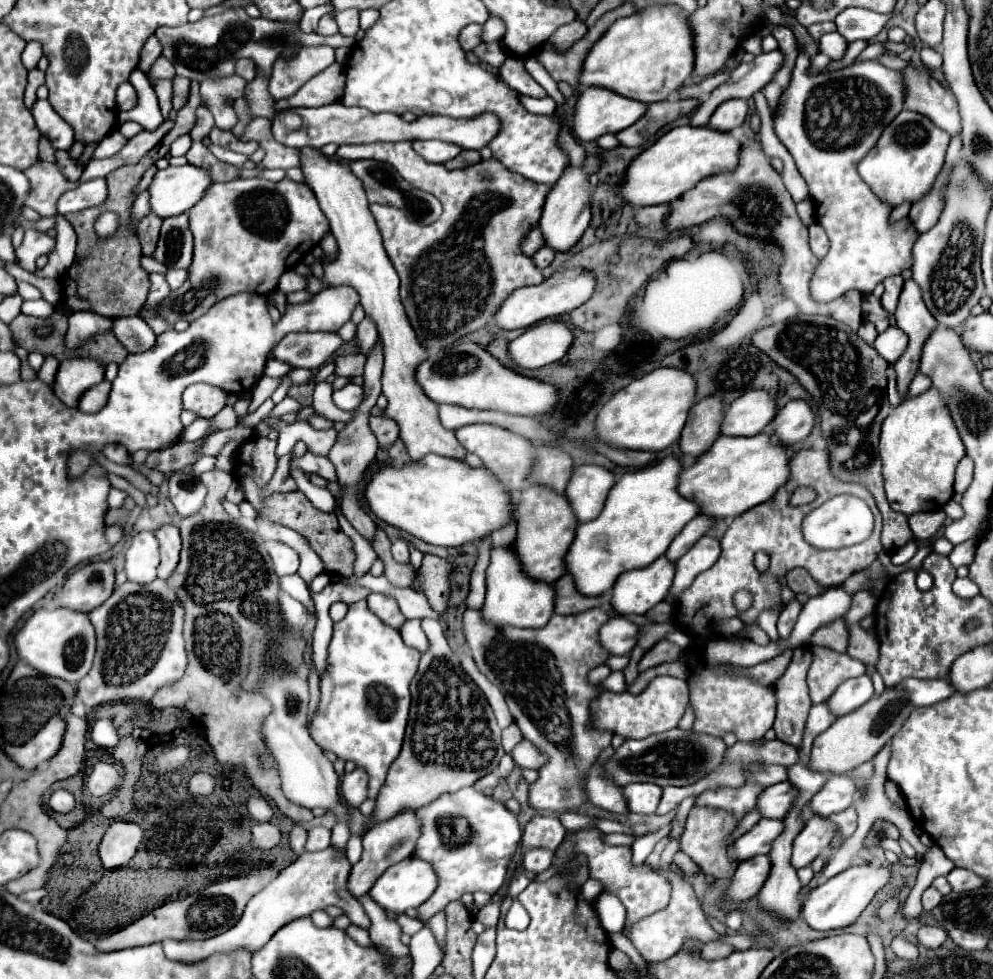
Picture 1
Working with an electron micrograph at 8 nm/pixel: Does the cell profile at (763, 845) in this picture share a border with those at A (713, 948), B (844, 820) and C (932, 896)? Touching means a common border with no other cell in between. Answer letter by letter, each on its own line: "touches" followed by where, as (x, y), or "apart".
A: apart
B: apart
C: apart

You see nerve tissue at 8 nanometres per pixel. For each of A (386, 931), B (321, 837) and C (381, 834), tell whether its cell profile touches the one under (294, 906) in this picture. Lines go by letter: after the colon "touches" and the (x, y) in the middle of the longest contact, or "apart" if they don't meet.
A: touches (365, 913)
B: touches (318, 851)
C: touches (348, 888)

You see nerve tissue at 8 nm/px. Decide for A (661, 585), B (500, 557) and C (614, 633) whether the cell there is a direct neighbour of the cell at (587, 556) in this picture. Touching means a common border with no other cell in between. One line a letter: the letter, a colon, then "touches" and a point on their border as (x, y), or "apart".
A: touches (633, 569)
B: apart
C: apart

